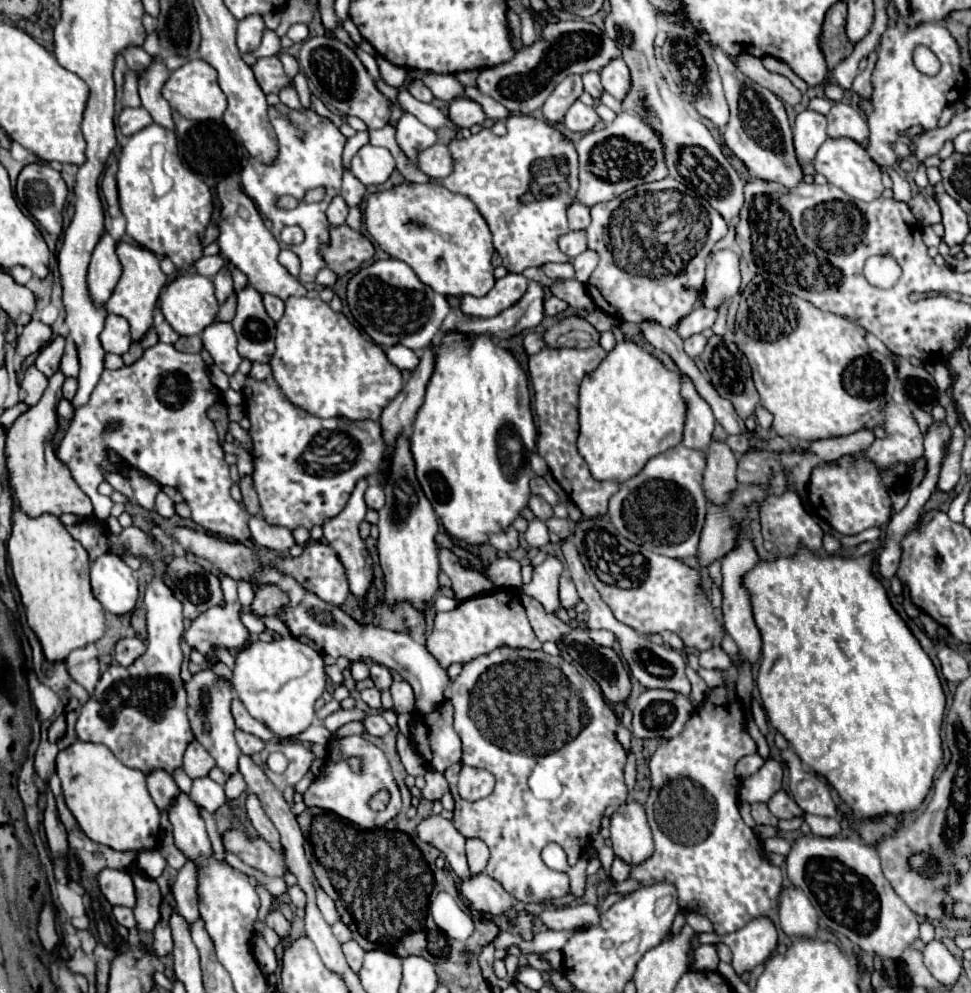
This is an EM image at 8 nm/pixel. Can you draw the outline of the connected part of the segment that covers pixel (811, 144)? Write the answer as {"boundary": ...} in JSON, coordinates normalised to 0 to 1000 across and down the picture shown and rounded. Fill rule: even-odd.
{"boundary":[[[834,110],[826,112],[818,124],[818,150],[824,166],[836,164],[844,146],[853,140],[851,118]]]}

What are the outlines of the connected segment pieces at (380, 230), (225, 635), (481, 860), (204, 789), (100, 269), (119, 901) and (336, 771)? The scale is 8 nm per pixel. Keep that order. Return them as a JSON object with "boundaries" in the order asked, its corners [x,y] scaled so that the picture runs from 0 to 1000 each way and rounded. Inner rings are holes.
{"boundaries":[[[[412,184],[379,196],[375,225],[381,241],[393,253],[420,265],[430,281],[449,295],[498,299],[507,291],[507,235],[484,198],[447,184]]],[[[229,581],[229,595],[231,595],[231,609],[225,609],[225,611],[218,611],[214,613],[212,617],[208,617],[206,621],[202,621],[196,629],[196,633],[189,637],[189,644],[194,646],[196,652],[204,654],[214,668],[222,666],[220,662],[216,662],[216,654],[222,650],[222,652],[231,652],[231,654],[249,654],[255,644],[257,644],[257,637],[255,633],[249,629],[245,617],[249,613],[247,605],[245,605],[245,597],[243,597],[243,585],[239,585],[237,581]]],[[[480,845],[480,863],[484,879],[496,879],[505,865],[505,857],[496,845]]],[[[216,782],[200,784],[198,797],[196,797],[196,805],[198,805],[206,815],[212,815],[214,819],[220,819],[222,815],[227,815],[227,813],[233,809],[231,793],[225,791],[225,789],[220,789]]],[[[107,235],[103,245],[99,247],[97,255],[95,255],[95,263],[91,269],[91,293],[93,293],[93,301],[97,307],[109,307],[109,303],[113,301],[119,283],[124,281],[124,263],[117,255],[119,251],[119,243]]],[[[105,875],[101,889],[103,889],[103,897],[107,899],[107,903],[111,905],[113,911],[138,913],[140,895],[138,895],[138,885],[132,877]]],[[[358,741],[354,743],[341,744],[338,749],[338,763],[334,776],[327,782],[336,782],[334,787],[323,787],[317,797],[313,799],[313,809],[317,813],[330,813],[336,817],[342,817],[371,833],[393,833],[398,827],[402,827],[404,823],[410,821],[410,817],[414,815],[412,809],[412,795],[408,791],[404,772],[395,760],[393,754],[385,752],[383,748],[373,741]],[[358,762],[370,762],[373,765],[373,775],[370,778],[363,778],[358,772]],[[395,793],[402,797],[402,809],[395,817],[383,817],[379,813],[381,803]]]]}

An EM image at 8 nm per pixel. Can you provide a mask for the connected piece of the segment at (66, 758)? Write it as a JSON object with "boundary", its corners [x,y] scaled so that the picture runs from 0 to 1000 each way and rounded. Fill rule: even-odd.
{"boundary":[[[78,744],[60,758],[58,778],[64,787],[70,815],[95,847],[119,857],[148,857],[163,853],[165,819],[150,795],[150,780],[146,776],[124,768],[109,750]]]}

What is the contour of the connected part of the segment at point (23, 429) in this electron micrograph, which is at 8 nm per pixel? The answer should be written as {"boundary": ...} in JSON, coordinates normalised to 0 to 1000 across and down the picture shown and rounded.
{"boundary":[[[60,374],[51,380],[49,392],[45,394],[43,402],[23,416],[14,428],[8,432],[6,438],[6,462],[10,474],[10,492],[12,498],[19,503],[23,515],[31,521],[39,521],[43,517],[54,517],[58,521],[66,517],[76,517],[80,521],[95,519],[95,507],[78,488],[72,472],[58,460],[54,450],[54,442],[60,434],[60,406],[64,402],[64,386],[66,378]]]}

